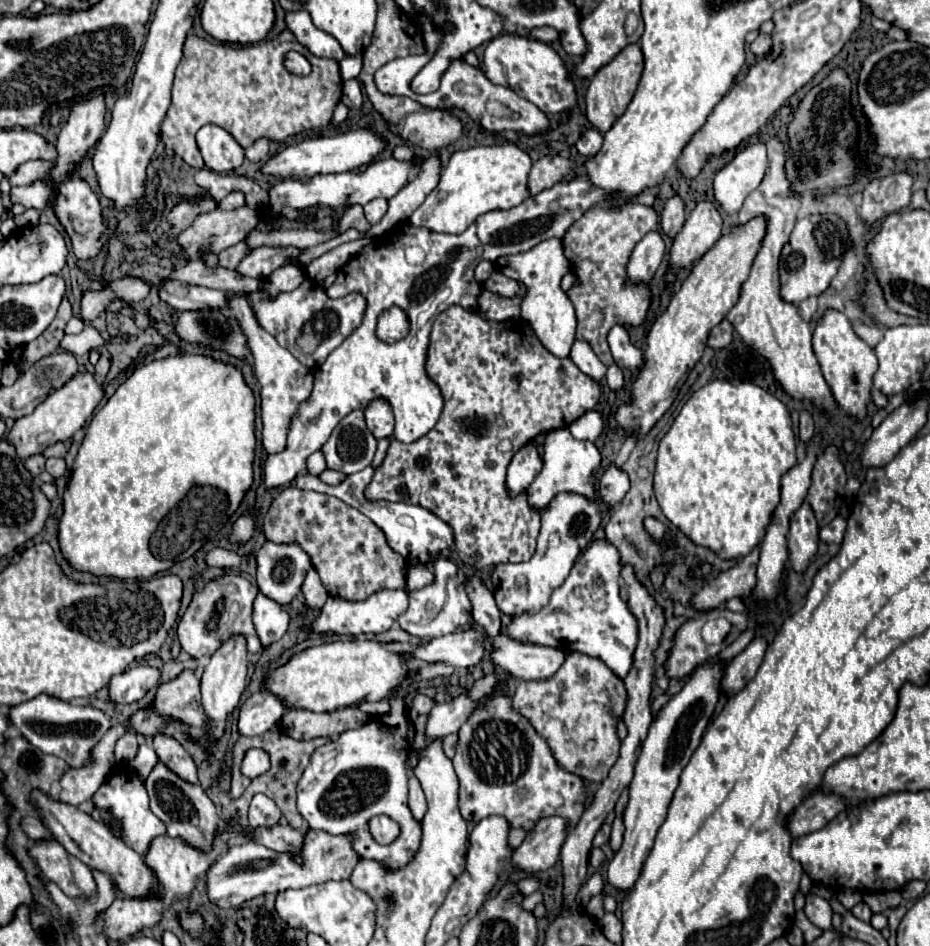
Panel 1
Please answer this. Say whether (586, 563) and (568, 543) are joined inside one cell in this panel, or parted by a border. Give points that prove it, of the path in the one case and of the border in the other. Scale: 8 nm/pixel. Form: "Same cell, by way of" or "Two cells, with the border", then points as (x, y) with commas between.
Two cells, with the border (525, 614), (537, 613), (550, 602), (553, 590), (565, 582), (575, 560), (581, 555), (581, 552), (585, 551), (585, 548), (589, 547), (594, 538)

